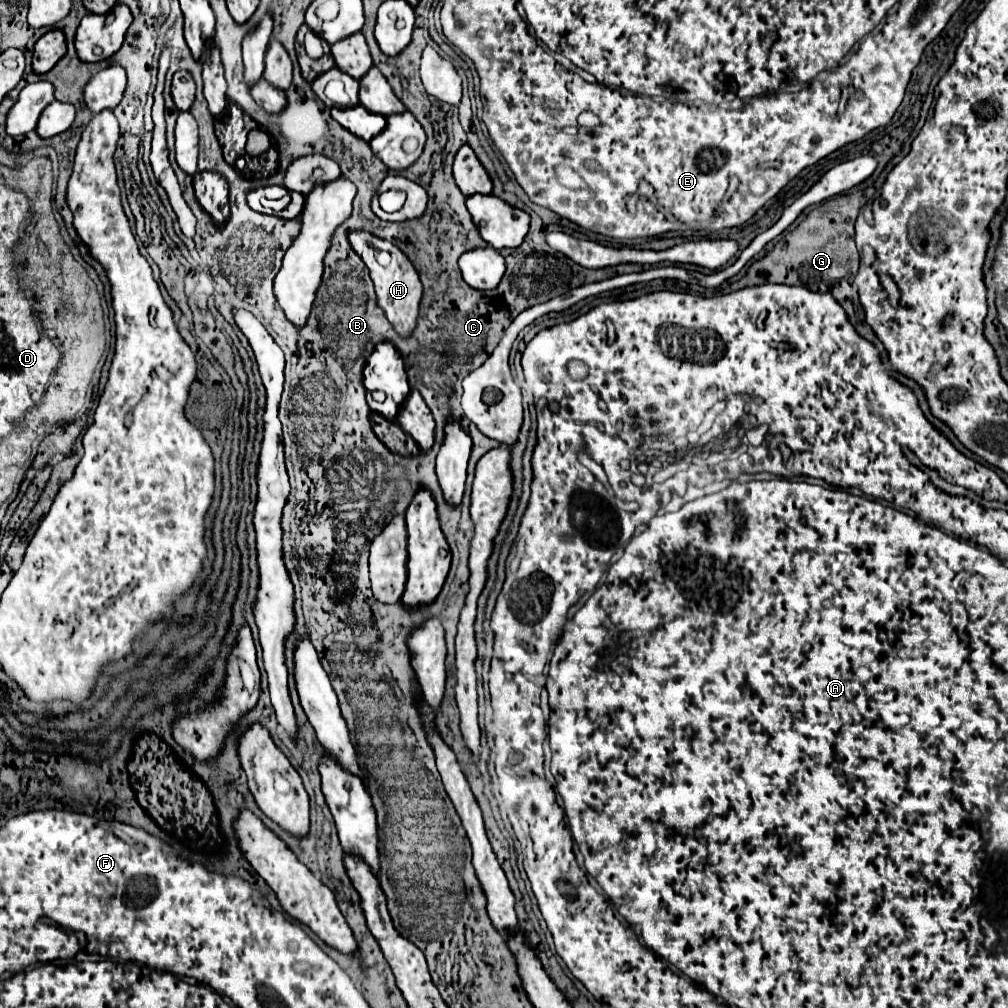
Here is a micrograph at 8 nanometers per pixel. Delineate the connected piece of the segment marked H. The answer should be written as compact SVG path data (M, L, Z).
M352 230L348 234L348 242L350 242L352 250L362 258L366 268L370 270L372 282L376 286L378 304L384 310L386 318L392 322L392 326L398 330L398 334L408 336L416 326L418 304L420 304L420 298L422 298L422 284L420 284L418 272L414 270L410 260L402 254L402 250L398 250L392 242L382 240L374 234L370 234L370 232Z

